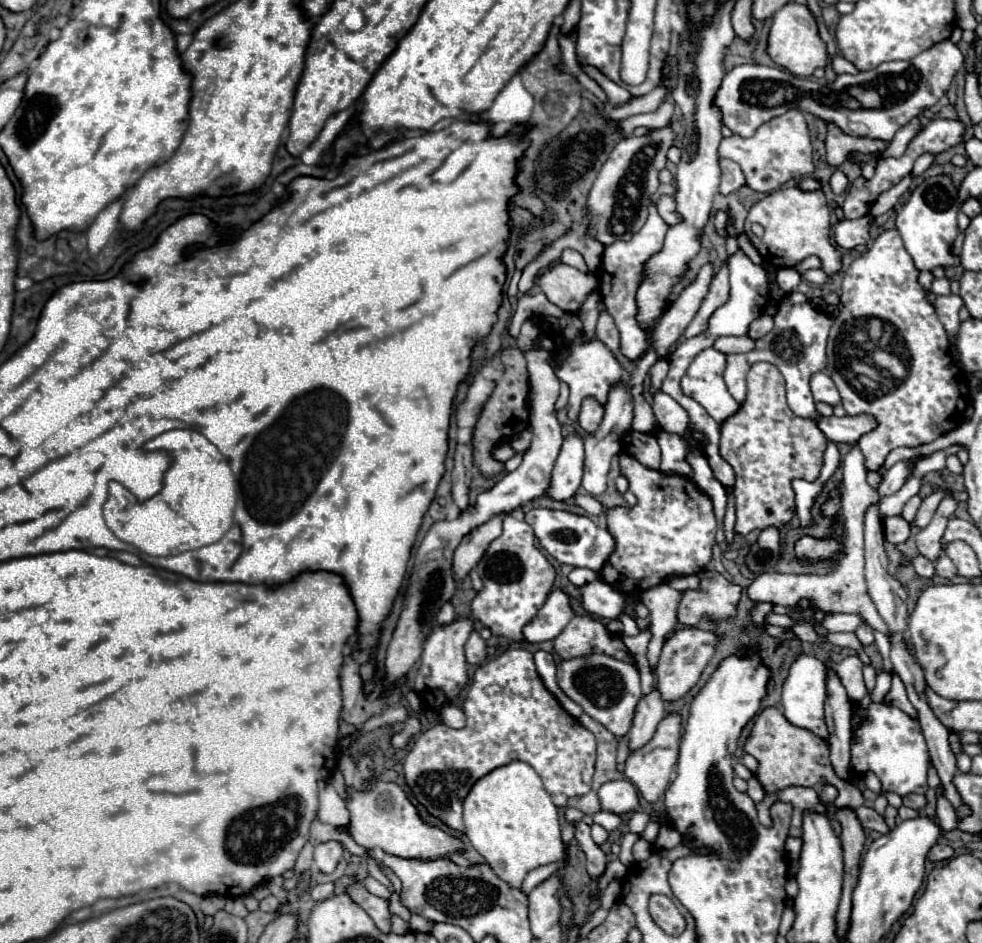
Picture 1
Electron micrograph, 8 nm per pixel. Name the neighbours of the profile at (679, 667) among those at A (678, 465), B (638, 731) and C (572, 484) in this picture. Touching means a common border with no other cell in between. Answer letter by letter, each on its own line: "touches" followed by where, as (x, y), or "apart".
A: apart
B: touches (660, 694)
C: apart

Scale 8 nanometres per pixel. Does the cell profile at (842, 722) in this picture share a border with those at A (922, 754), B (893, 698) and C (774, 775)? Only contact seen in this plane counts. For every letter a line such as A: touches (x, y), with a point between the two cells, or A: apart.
A: touches (850, 754)
B: apart
C: touches (832, 765)

